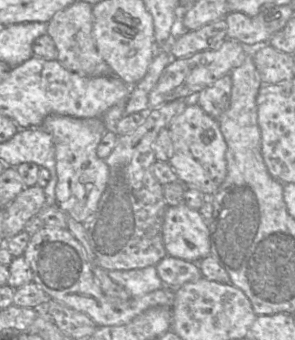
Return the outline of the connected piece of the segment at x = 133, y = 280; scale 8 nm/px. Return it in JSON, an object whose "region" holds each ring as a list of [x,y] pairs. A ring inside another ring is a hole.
{"region":[[[155,266],[108,271],[108,275],[113,281],[123,286],[131,297],[140,297],[165,287]]]}

